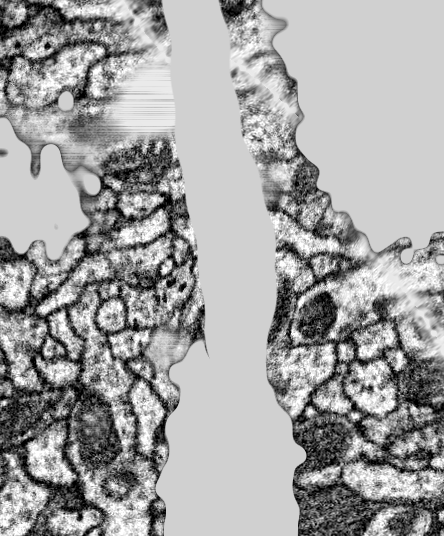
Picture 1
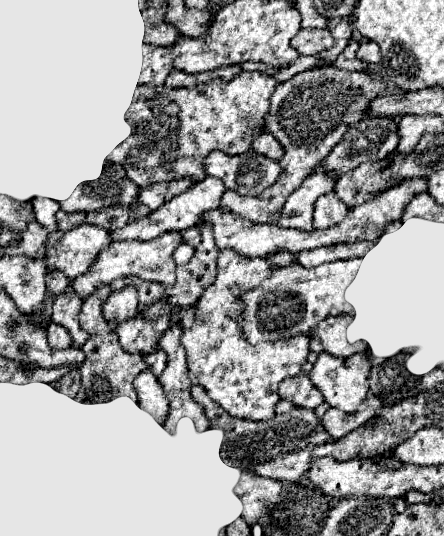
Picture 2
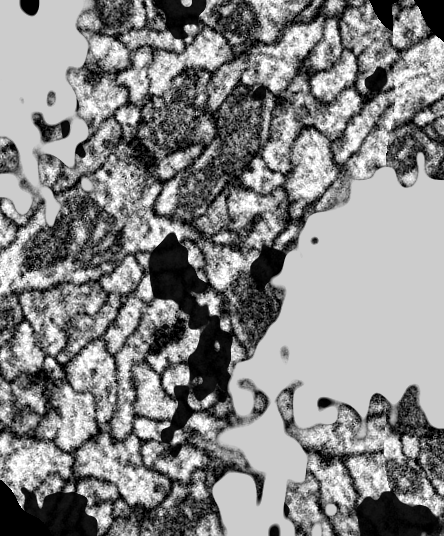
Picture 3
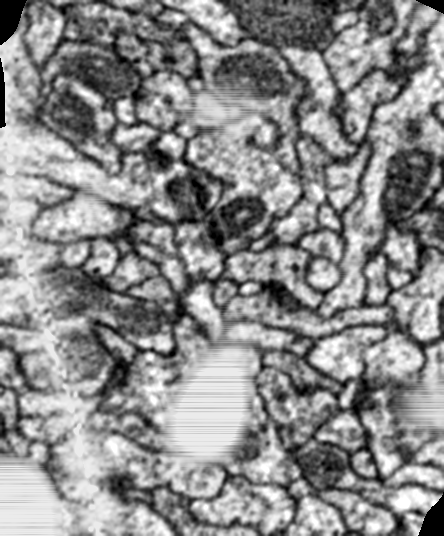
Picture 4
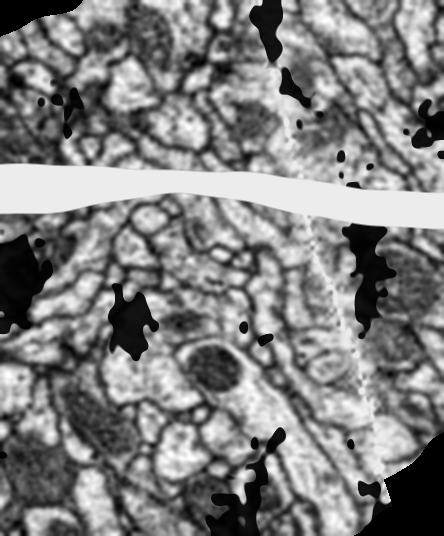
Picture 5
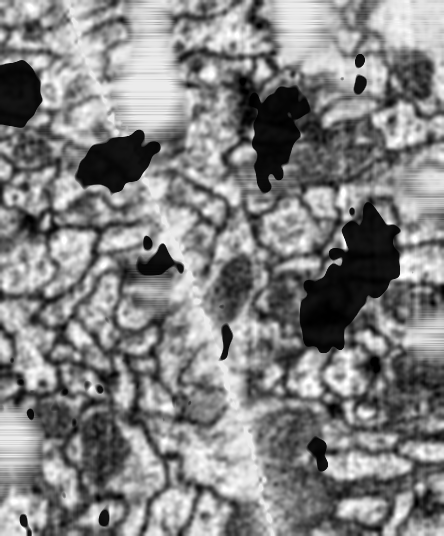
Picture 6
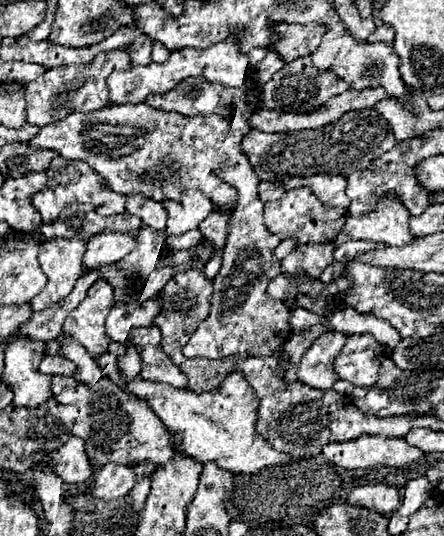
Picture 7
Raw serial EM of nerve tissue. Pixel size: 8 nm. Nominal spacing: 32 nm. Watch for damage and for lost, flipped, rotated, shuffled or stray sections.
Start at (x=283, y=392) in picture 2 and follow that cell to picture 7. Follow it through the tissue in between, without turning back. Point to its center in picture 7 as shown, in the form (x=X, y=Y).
(x=317, y=371)

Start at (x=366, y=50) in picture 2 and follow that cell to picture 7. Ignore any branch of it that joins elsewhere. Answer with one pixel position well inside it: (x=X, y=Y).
(x=384, y=34)

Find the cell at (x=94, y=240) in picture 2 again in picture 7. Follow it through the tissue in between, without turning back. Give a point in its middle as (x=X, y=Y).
(x=62, y=259)

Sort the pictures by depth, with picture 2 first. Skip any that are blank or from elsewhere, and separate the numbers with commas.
2, 5, 1, 4, 3, 6, 7

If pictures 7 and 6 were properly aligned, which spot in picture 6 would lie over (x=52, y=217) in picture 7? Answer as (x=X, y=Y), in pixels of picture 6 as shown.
(x=62, y=206)

